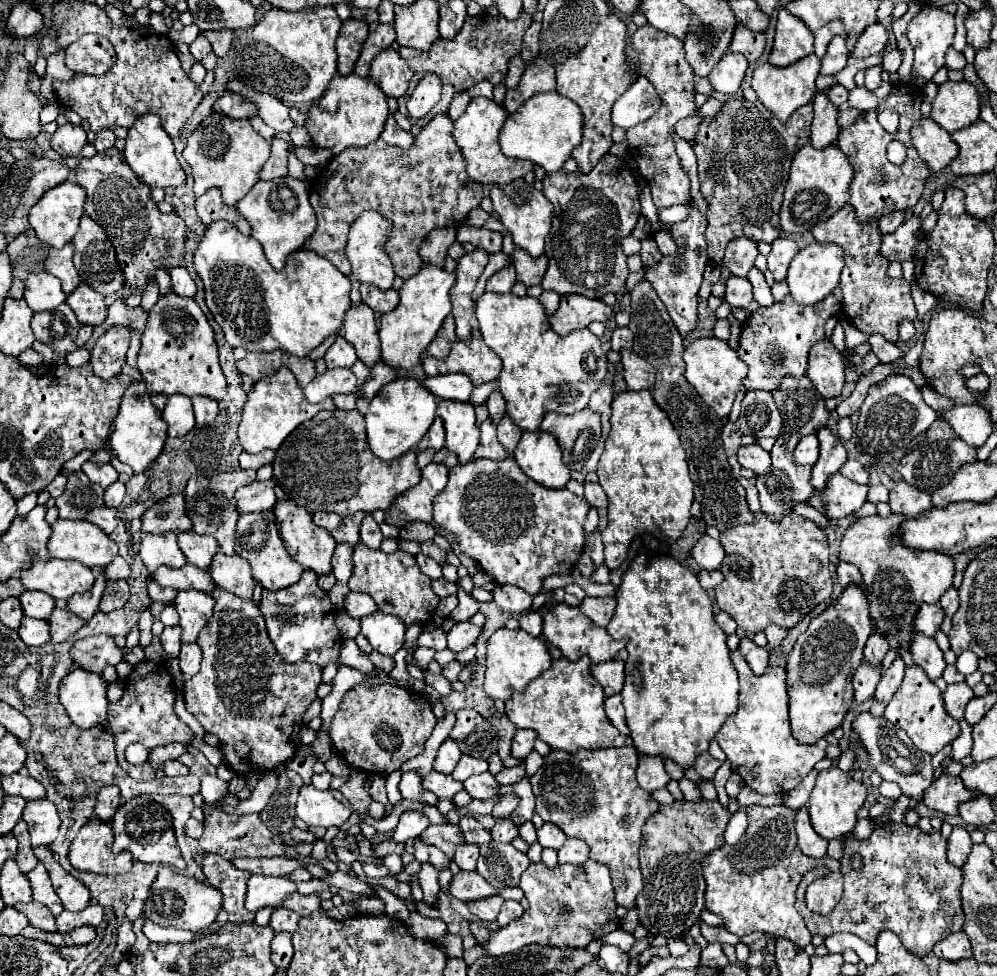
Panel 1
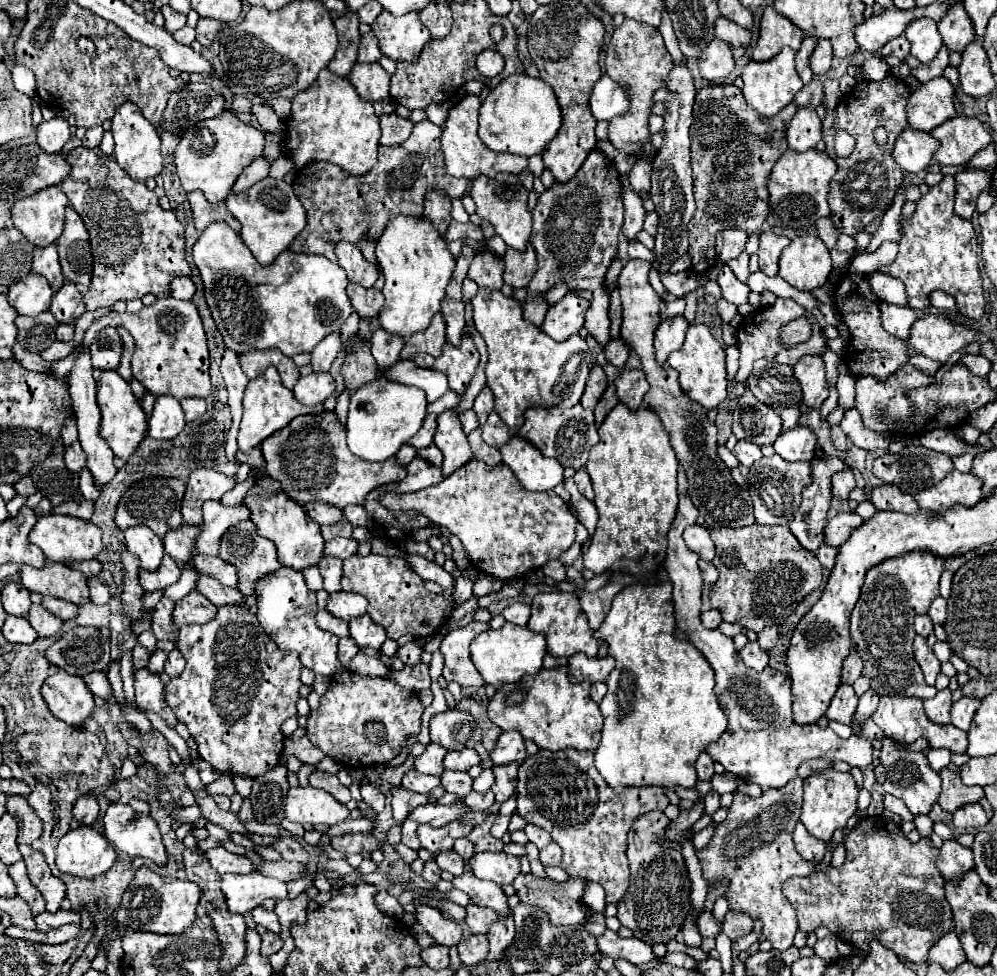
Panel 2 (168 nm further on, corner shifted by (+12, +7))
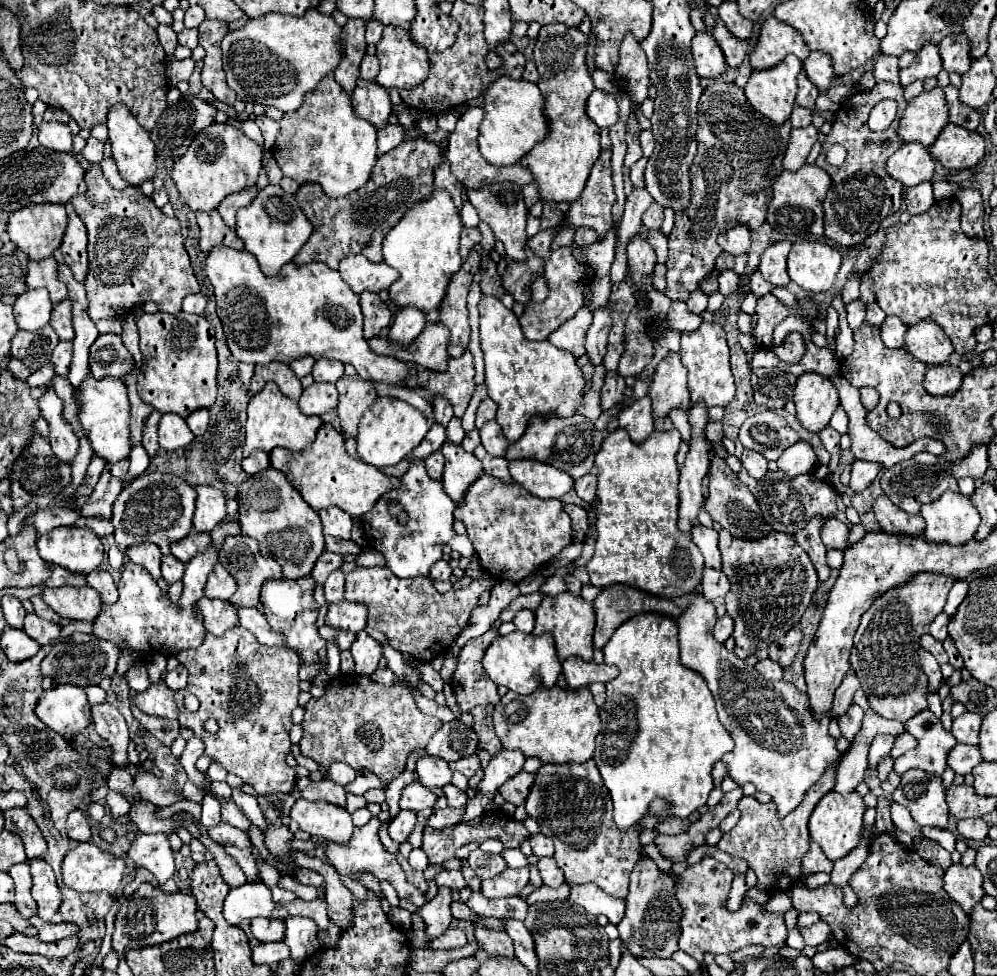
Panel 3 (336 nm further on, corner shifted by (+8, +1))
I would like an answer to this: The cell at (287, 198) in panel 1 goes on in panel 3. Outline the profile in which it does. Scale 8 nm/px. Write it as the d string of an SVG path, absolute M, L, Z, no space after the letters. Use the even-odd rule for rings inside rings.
M265 186L255 200L241 208L237 214L237 226L235 226L237 236L245 242L245 250L251 252L265 276L275 276L283 264L291 262L293 256L301 250L301 246L309 240L313 226L299 210L299 204L295 202L293 194L283 192L281 186Z

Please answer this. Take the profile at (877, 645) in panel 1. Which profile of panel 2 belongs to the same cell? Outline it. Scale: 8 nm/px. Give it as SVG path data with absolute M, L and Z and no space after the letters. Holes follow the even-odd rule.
M851 652L845 662L843 662L843 676L841 676L841 684L853 684L863 670L863 660L859 660L857 652Z

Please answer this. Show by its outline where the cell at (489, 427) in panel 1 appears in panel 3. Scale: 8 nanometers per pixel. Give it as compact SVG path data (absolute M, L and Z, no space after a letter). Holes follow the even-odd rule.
M477 446L475 448L475 456L483 462L483 470L485 474L489 476L495 476L503 482L511 482L511 474L507 470L507 460L505 458L495 458L495 456L489 456L487 450L483 450L483 446Z

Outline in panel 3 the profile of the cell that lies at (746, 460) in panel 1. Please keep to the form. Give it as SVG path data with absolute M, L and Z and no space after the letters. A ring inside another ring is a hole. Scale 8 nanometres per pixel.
M743 450L741 454L741 464L753 478L763 478L767 472L767 458L755 450Z

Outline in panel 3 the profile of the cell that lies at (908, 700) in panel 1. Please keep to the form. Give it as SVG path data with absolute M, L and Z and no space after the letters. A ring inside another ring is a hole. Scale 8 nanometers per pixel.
M955 744L947 756L947 764L955 770L955 774L967 774L981 762L981 754L977 746Z

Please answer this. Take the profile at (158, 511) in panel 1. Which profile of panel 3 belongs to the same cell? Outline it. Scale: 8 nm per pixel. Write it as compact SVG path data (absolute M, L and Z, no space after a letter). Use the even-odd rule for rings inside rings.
M145 472L131 484L123 486L119 498L113 504L111 522L115 526L115 542L119 548L129 548L133 544L153 542L161 548L163 556L171 554L171 544L185 538L191 532L191 518L195 512L195 490L173 474Z

